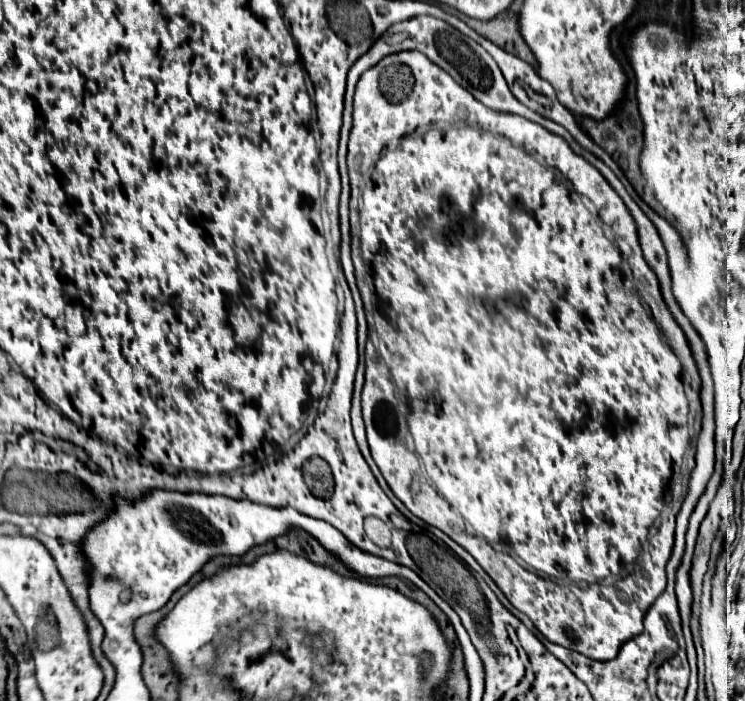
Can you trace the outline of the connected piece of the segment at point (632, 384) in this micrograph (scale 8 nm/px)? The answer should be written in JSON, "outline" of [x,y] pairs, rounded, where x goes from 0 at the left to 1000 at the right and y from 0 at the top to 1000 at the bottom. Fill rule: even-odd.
{"outline":[[[565,74],[522,77],[509,91],[503,91],[501,97],[485,106],[479,126],[477,126],[477,137],[474,137],[474,183],[468,194],[466,240],[468,240],[468,254],[471,254],[471,288],[468,288],[471,325],[482,325],[482,285],[485,285],[485,271],[490,268],[490,260],[495,257],[493,268],[503,271],[503,297],[501,291],[490,294],[490,285],[485,297],[485,322],[490,322],[485,325],[485,359],[493,375],[499,377],[503,372],[498,379],[501,391],[511,388],[505,392],[511,402],[498,404],[502,418],[503,462],[501,456],[493,456],[495,476],[506,476],[509,486],[501,494],[498,485],[493,482],[490,546],[487,562],[485,562],[487,602],[493,613],[495,642],[498,642],[503,662],[522,670],[522,696],[528,693],[525,696],[528,705],[538,702],[533,710],[546,722],[546,728],[557,733],[560,739],[565,739],[568,745],[573,745],[576,750],[589,753],[603,767],[608,767],[616,779],[621,779],[643,802],[643,807],[662,825],[662,830],[670,836],[678,853],[697,873],[707,876],[713,887],[718,890],[718,896],[737,916],[780,930],[793,942],[823,942],[836,916],[863,902],[863,882],[871,864],[893,842],[893,813],[882,813],[882,805],[890,805],[890,807],[895,805],[901,785],[903,785],[903,765],[887,765],[887,762],[877,765],[871,790],[868,796],[863,796],[863,813],[850,813],[847,807],[863,785],[860,770],[855,767],[858,750],[852,742],[879,742],[887,733],[887,728],[893,725],[893,699],[903,679],[903,665],[917,656],[917,648],[925,633],[925,613],[922,613],[925,573],[917,559],[914,519],[917,519],[917,528],[928,539],[928,553],[936,562],[941,553],[941,539],[938,539],[930,505],[925,499],[925,488],[917,471],[906,462],[903,451],[898,448],[895,434],[890,431],[882,394],[868,379],[868,374],[860,385],[850,388],[852,399],[866,399],[866,411],[868,411],[866,428],[882,431],[887,454],[898,454],[898,462],[887,465],[898,491],[893,488],[893,479],[887,476],[877,451],[860,434],[860,425],[852,417],[850,402],[839,397],[836,379],[834,379],[834,359],[809,334],[809,325],[796,311],[796,305],[785,297],[780,280],[785,277],[801,294],[809,317],[817,320],[828,337],[844,342],[844,348],[858,348],[858,345],[850,345],[855,342],[855,325],[852,325],[850,308],[844,305],[839,288],[817,265],[817,260],[812,260],[812,254],[799,243],[799,237],[793,237],[785,225],[769,220],[769,214],[764,214],[764,205],[753,194],[745,194],[729,180],[718,174],[707,174],[699,165],[675,163],[675,160],[664,160],[654,154]],[[541,94],[546,94],[554,108],[552,131],[541,128]],[[533,553],[544,556],[546,568],[552,568],[549,565],[552,559],[560,562],[557,568],[552,568],[552,591],[549,591],[549,576],[546,576],[544,562]]]}

